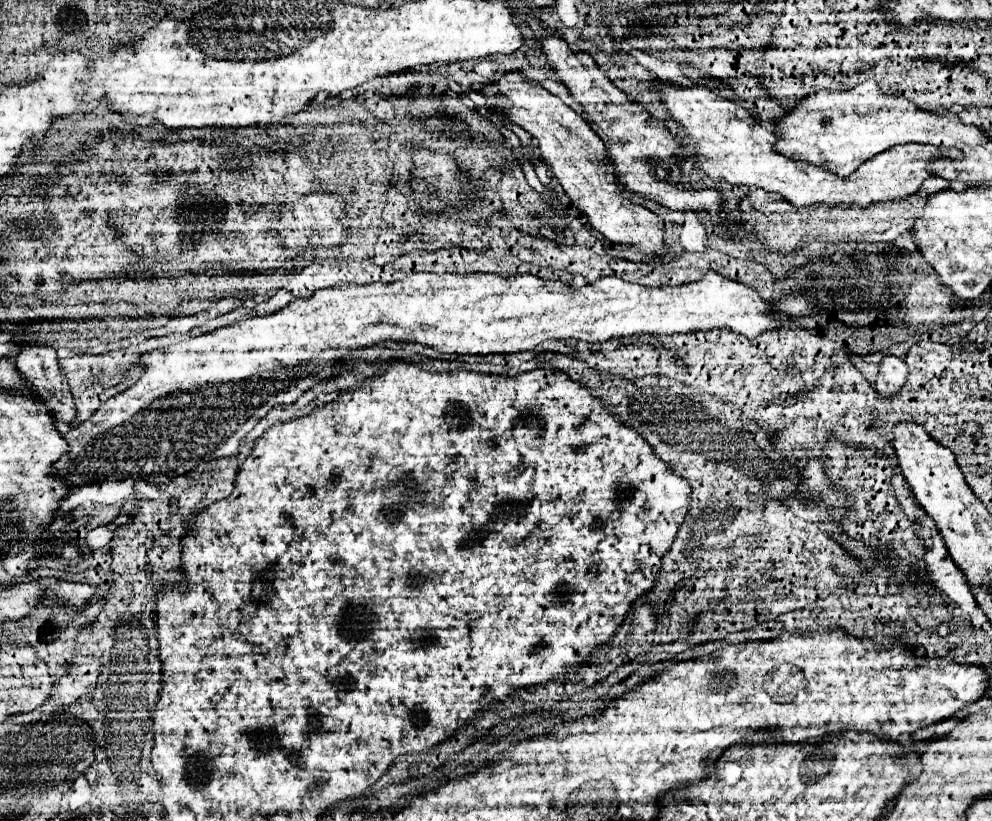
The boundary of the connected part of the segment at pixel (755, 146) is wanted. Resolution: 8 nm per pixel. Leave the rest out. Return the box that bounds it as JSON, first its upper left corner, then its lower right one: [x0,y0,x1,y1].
[650,80,946,206]

